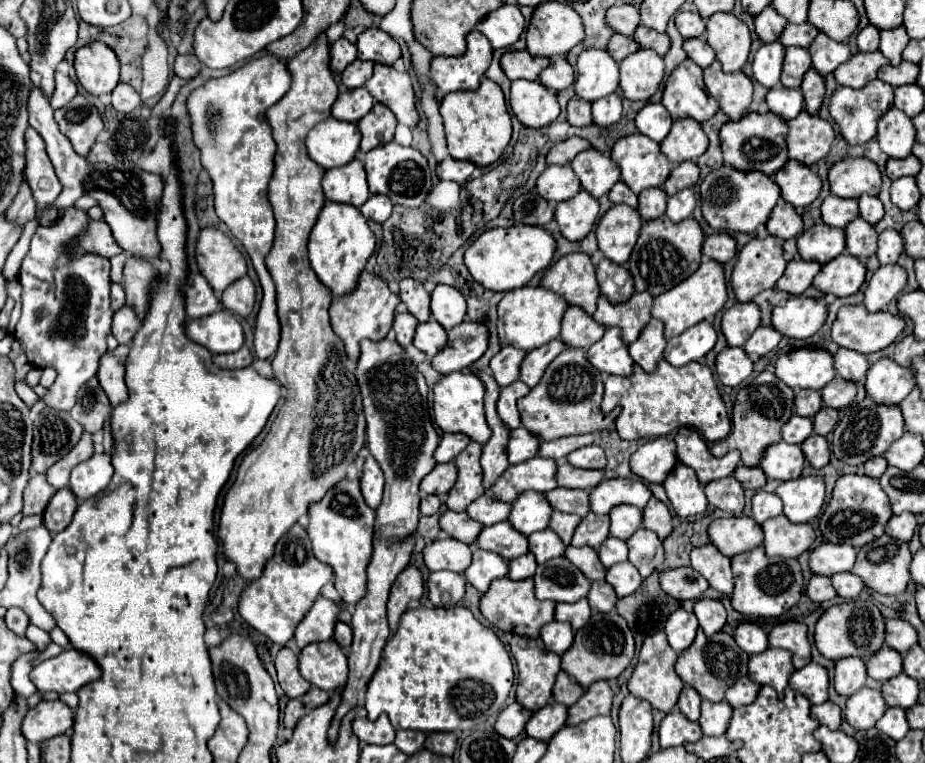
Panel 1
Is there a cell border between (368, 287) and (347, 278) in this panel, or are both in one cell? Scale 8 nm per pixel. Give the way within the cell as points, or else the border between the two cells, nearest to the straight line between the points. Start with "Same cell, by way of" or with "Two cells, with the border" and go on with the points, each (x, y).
Two cells, with the border (332, 299), (337, 299), (354, 292), (359, 283), (359, 276), (366, 271)

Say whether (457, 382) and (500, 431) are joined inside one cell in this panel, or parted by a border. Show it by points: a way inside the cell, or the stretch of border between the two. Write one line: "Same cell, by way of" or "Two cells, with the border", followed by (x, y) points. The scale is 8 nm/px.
Two cells, with the border (478, 375), (486, 388), (484, 411), (487, 424), (492, 432), (491, 439), (485, 445), (482, 445)

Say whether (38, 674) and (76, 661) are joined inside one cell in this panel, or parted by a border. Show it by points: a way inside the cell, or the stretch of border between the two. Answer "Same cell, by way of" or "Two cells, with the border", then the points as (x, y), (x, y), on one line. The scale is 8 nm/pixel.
Same cell, by way of (51, 675)

